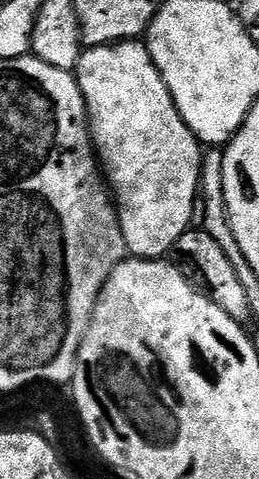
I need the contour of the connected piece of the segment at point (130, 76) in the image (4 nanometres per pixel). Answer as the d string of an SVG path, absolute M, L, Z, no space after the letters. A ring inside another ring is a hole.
M122 42L85 48L75 75L85 99L85 108L89 111L89 133L93 135L93 147L115 201L126 253L139 260L168 257L175 242L179 242L183 233L190 231L193 207L199 204L203 148L197 135L183 122L144 43Z

